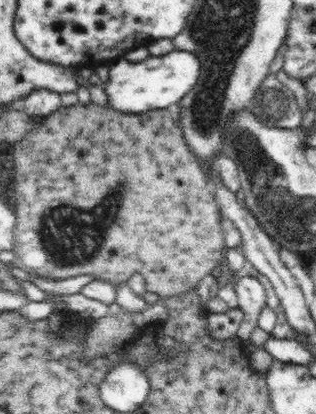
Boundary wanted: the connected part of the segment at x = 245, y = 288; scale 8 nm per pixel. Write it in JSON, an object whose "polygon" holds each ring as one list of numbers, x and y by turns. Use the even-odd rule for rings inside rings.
{"polygon":[[249,275,236,278,231,287,238,298,238,307,244,312,237,335,239,339,249,341,251,332,259,321,259,314,266,305,265,287,259,279]]}

